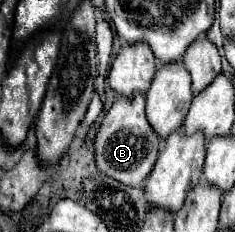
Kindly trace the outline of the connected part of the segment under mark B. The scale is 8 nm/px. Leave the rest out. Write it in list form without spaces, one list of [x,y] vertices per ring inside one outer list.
[[[137,95],[133,101],[117,97],[97,127],[93,147],[99,173],[113,177],[125,185],[141,185],[151,173],[161,149],[161,141],[145,117],[145,97]]]

